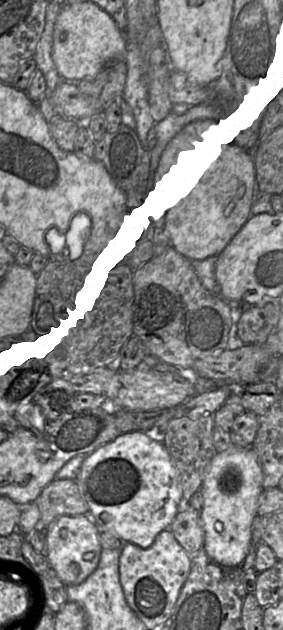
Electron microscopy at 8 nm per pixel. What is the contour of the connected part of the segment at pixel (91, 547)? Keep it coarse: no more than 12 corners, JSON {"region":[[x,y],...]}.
{"region":[[89,515],[44,528],[45,556],[63,584],[97,568],[99,531]]}

